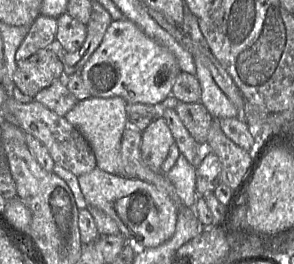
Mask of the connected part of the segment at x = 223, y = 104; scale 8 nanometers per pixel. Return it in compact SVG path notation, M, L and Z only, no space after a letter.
M193 55L193 57L196 60L196 77L202 91L200 102L214 119L238 117L236 107L216 84L211 72L205 67L198 55Z

